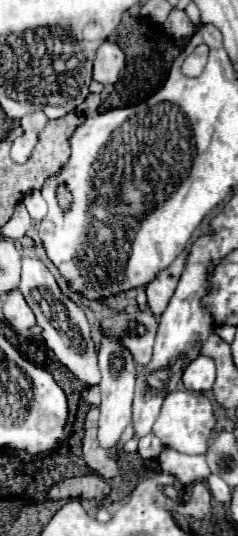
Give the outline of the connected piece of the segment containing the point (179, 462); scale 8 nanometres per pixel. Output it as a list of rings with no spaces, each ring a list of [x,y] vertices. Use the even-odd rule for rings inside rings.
[[[166,447],[158,459],[164,473],[176,475],[186,485],[194,481],[204,481],[210,475],[204,455],[184,455]]]

